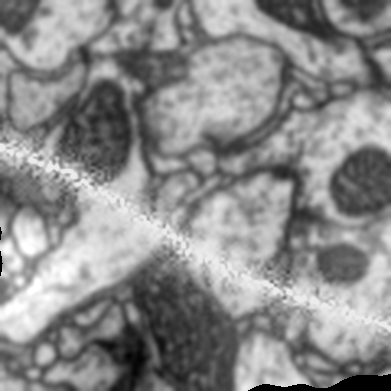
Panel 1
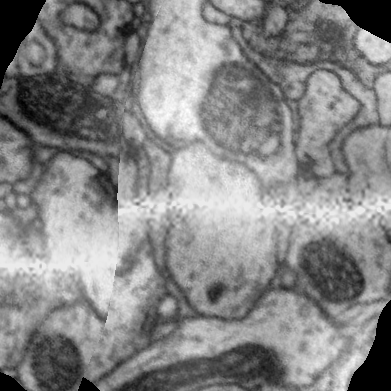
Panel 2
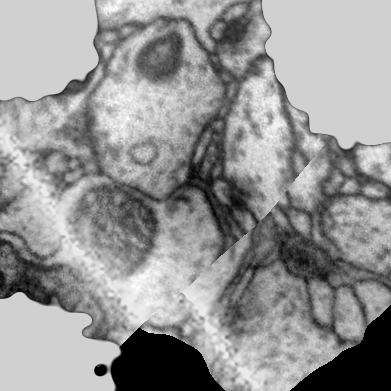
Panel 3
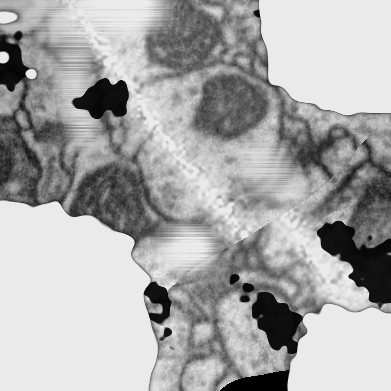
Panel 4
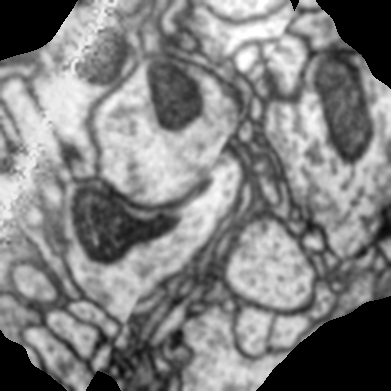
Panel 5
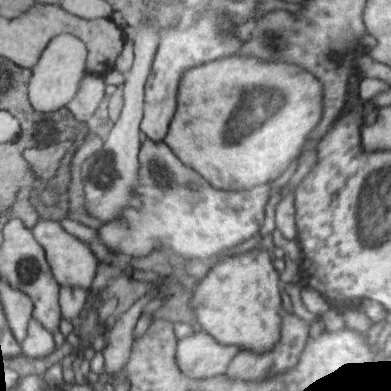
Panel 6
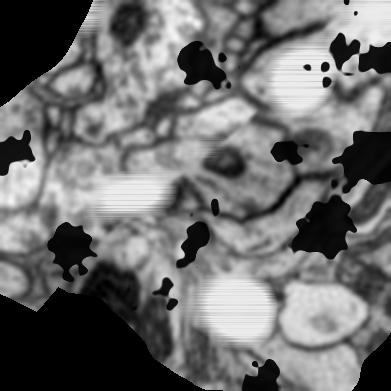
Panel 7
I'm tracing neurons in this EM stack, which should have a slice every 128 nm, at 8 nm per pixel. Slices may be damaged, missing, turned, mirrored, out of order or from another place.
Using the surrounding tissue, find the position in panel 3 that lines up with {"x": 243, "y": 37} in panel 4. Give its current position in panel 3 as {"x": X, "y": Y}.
{"x": 109, "y": 12}

